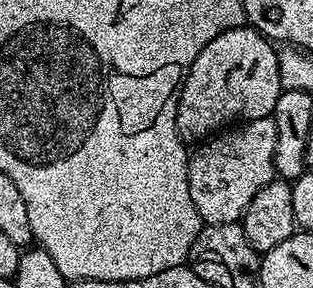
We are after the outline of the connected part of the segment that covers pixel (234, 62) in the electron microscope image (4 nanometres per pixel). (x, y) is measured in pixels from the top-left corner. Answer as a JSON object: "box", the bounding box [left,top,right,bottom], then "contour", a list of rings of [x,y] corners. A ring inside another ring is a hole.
{"box":[177,28,281,142],"contour":[[[228,28],[219,34],[203,50],[199,50],[199,58],[191,66],[185,83],[181,85],[181,94],[177,105],[177,126],[182,140],[192,142],[196,136],[209,138],[215,130],[225,130],[236,125],[238,121],[257,120],[268,113],[277,100],[279,91],[279,71],[281,57],[278,49],[273,49],[268,39],[256,30],[236,30]]]}

